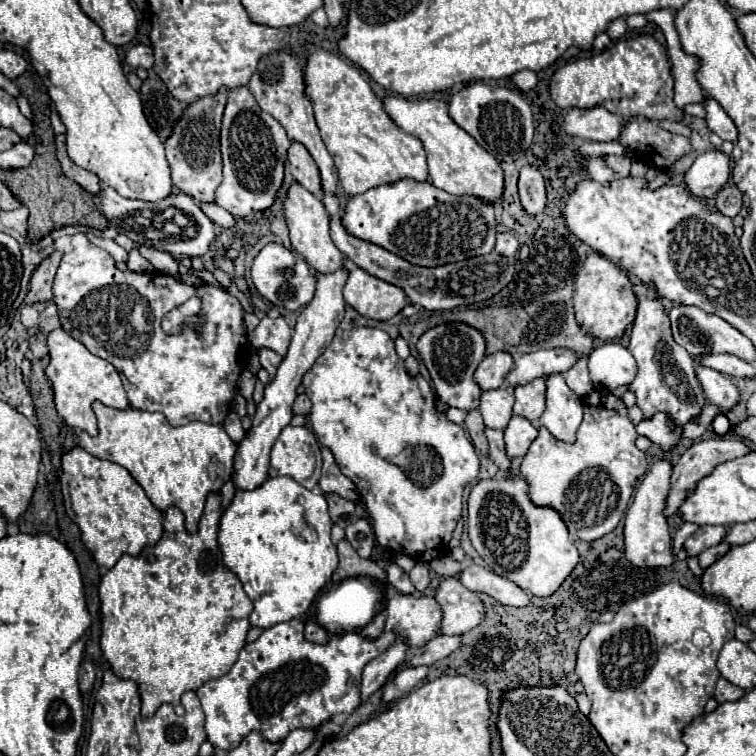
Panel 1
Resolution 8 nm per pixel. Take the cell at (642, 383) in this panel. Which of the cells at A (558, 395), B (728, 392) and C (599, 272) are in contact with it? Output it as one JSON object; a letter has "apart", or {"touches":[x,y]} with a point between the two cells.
{"A":"apart","B":{"touches":[699,383]},"C":{"touches":[637,305]}}

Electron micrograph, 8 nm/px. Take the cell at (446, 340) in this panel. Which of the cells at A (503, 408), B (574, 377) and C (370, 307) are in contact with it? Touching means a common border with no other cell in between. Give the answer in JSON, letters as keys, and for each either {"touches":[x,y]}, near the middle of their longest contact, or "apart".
{"A":{"touches":[479,400]},"B":"apart","C":"apart"}

